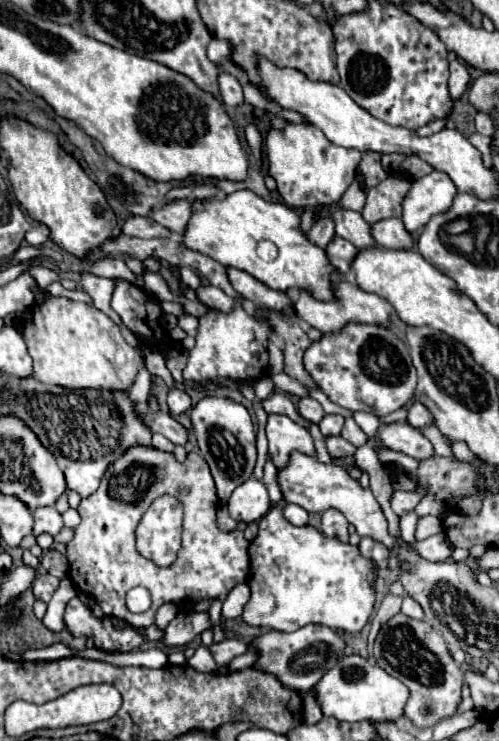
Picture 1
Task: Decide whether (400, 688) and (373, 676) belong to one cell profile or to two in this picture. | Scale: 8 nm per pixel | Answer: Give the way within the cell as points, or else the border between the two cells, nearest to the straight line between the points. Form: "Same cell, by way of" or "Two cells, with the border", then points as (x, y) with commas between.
Same cell, by way of (386, 688)

